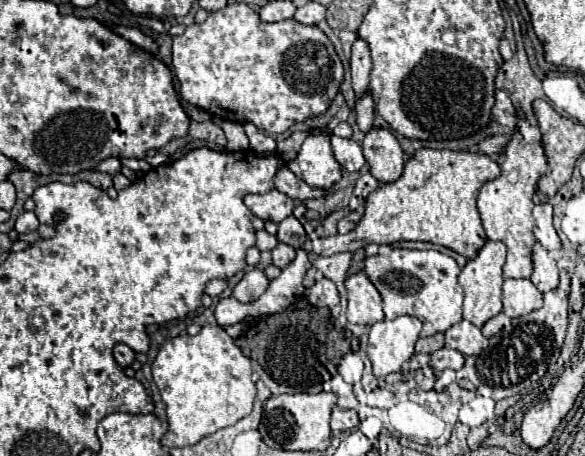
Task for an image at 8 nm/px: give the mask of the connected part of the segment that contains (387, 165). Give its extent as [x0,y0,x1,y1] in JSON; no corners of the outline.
[363,128,403,182]

